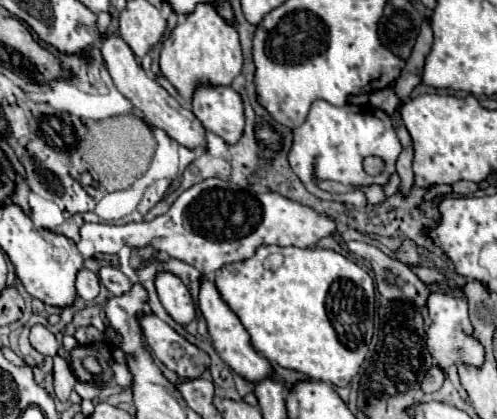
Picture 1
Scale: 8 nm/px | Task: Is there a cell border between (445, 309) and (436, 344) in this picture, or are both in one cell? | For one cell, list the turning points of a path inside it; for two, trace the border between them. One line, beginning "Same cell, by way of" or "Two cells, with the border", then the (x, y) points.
Same cell, by way of (441, 327)

